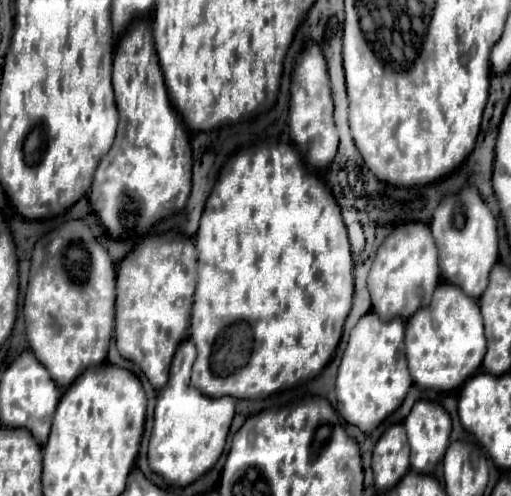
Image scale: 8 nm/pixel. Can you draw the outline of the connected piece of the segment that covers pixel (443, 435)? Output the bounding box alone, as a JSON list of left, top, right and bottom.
[404,400,450,474]

